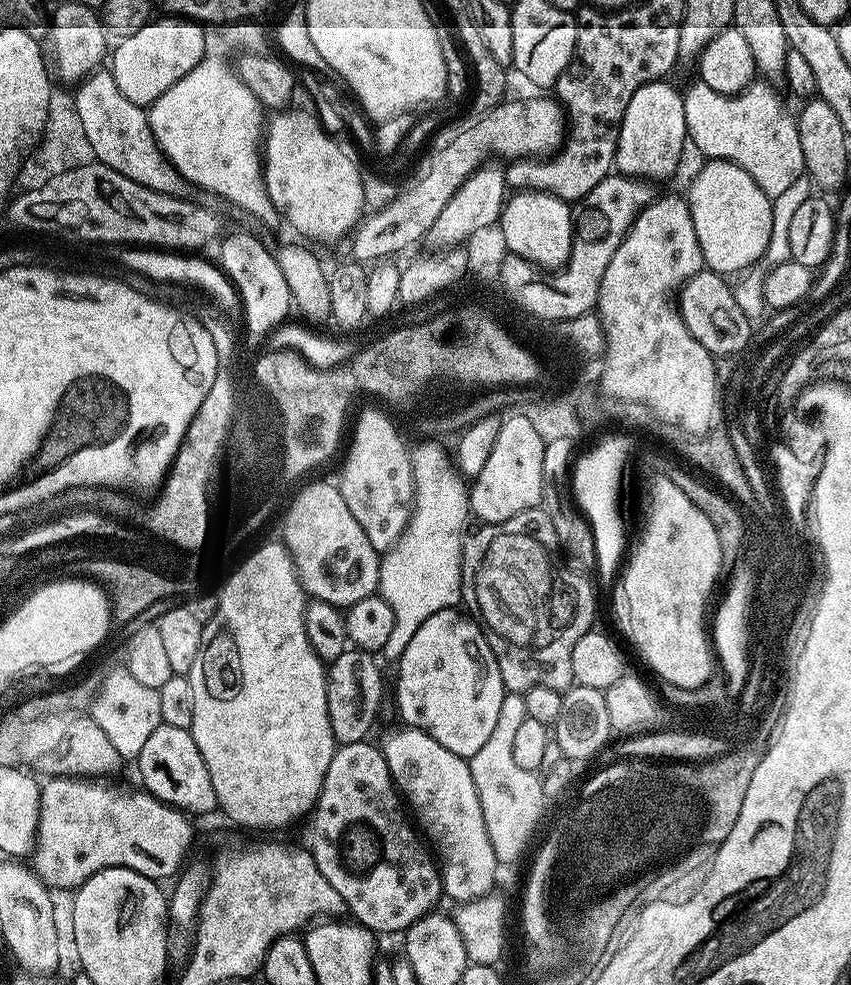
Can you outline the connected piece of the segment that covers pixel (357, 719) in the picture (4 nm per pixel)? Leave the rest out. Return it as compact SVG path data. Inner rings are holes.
M348 648L327 667L327 714L337 745L367 739L382 698L382 678L375 657L360 649Z

